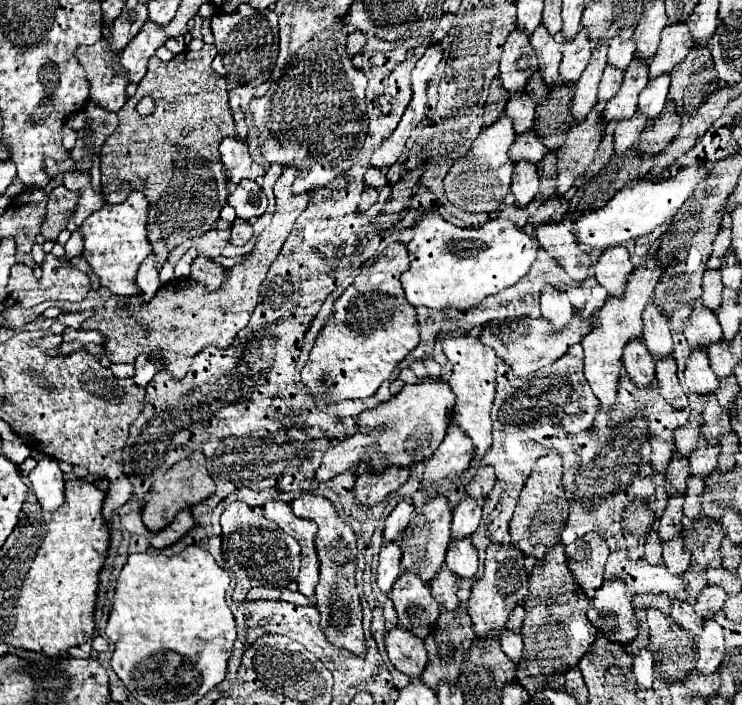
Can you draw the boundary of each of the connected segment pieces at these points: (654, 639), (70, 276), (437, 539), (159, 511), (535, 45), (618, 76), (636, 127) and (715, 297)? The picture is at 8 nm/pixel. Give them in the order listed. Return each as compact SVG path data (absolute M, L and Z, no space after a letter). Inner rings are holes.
M648 607L646 613L648 613L648 625L650 625L650 643L648 643L648 649L652 651L654 661L656 661L654 671L664 681L668 681L668 683L670 681L680 681L680 679L688 677L688 673L696 669L696 659L698 659L696 639L698 637L688 627L682 627L672 615L660 613L658 609L652 609L652 607Z
M52 253L46 255L46 263L42 265L42 273L44 273L44 275L42 275L40 279L36 279L34 273L32 273L32 269L30 269L28 265L16 263L16 265L12 267L10 281L8 281L8 287L6 287L8 297L28 309L28 307L34 307L34 305L38 305L38 303L42 303L42 301L48 301L48 299L66 299L66 301L80 303L80 301L88 295L88 291L92 289L90 277L88 277L84 271L72 267L68 261L62 261L62 259L54 257Z
M436 495L432 499L426 499L426 503L416 511L416 515L410 519L408 527L404 529L404 535L400 539L402 545L402 569L410 573L418 573L422 581L430 581L438 567L442 567L446 549L450 543L450 523L452 523L452 509L448 505L448 499L444 495Z
M196 451L196 453L188 455L186 459L178 461L162 479L156 479L152 483L148 499L142 507L142 521L148 531L158 533L172 523L172 519L176 517L178 511L190 509L190 507L206 501L214 491L216 491L216 485L214 485L210 473L206 471L206 457L204 457L204 453Z
M540 25L536 31L530 33L530 45L536 51L536 57L540 61L540 73L544 77L544 81L552 87L558 81L562 45L556 43L556 39L548 33L548 29L544 25Z
M606 65L602 81L600 81L600 89L598 89L598 107L606 105L606 101L610 101L614 97L614 93L618 93L620 85L622 85L622 77L624 71L614 67L614 65Z
M640 111L634 117L626 119L626 121L618 121L616 131L614 131L614 149L616 149L616 153L624 153L626 149L630 149L632 145L638 143L638 137L644 131L646 121L648 121L648 117Z
M706 269L704 273L704 281L702 281L702 301L704 305L708 305L712 311L718 309L720 299L722 299L722 277L718 269Z

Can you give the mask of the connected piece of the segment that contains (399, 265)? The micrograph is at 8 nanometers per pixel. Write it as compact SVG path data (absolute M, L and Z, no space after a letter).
M404 243L388 245L378 259L362 269L362 273L354 279L354 283L336 299L334 317L328 319L322 329L306 367L302 369L302 381L310 387L314 397L322 397L328 403L340 403L344 399L366 399L376 393L376 389L386 381L392 369L402 361L412 349L418 345L418 319L416 307L412 307L400 285L400 275L410 267L408 249Z

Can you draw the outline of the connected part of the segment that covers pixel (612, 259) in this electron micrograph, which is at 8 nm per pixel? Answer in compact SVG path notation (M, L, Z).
M610 247L604 249L598 261L594 263L596 279L602 287L608 289L610 295L622 295L622 289L626 287L626 277L632 273L634 265L628 259L626 247Z

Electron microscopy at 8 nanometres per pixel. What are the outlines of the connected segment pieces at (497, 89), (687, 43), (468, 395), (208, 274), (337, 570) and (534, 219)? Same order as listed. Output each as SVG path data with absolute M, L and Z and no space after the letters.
M496 77L490 85L490 95L488 95L488 101L484 105L484 125L494 123L504 113L508 99L510 99L510 93L502 87L502 81Z
M672 23L662 31L660 47L650 63L650 79L670 73L674 65L678 65L694 45L692 33L686 23Z
M446 335L442 341L442 351L454 363L450 387L456 395L454 405L454 421L464 429L464 433L476 443L474 461L478 461L492 443L492 421L490 421L490 409L494 401L496 391L496 353L494 349L480 343L480 339L470 335Z
M196 257L192 263L192 275L190 277L194 281L198 281L200 285L204 285L206 291L216 291L224 281L226 271L206 257Z
M300 495L292 503L298 517L308 517L318 525L316 533L316 553L320 561L320 583L316 585L316 607L320 609L320 625L328 641L336 647L344 647L358 657L366 655L364 633L362 633L362 607L356 593L356 533L354 529L336 513L334 505L322 495Z
M556 196L543 203L530 217L530 223L538 225L538 221L562 221L568 212L568 200Z

